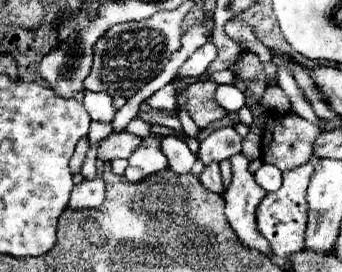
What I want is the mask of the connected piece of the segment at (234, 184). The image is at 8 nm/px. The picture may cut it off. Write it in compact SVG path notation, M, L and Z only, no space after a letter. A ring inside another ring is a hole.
M238 153L230 159L232 163L232 181L224 191L226 217L238 239L252 249L258 249L264 255L270 255L270 245L264 241L256 229L256 207L260 205L266 191L254 181L254 175L248 171L248 159Z

